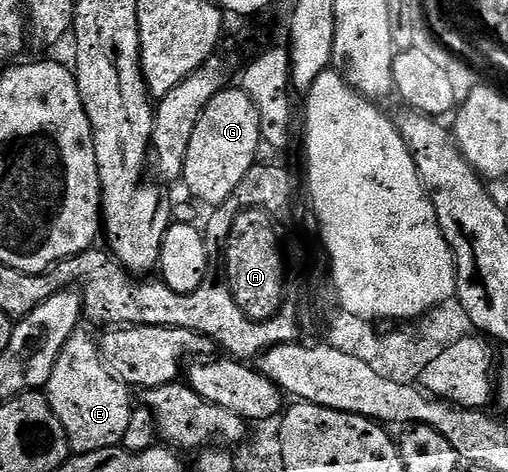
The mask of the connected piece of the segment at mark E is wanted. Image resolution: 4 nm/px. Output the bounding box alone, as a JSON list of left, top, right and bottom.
[46,331,134,454]

